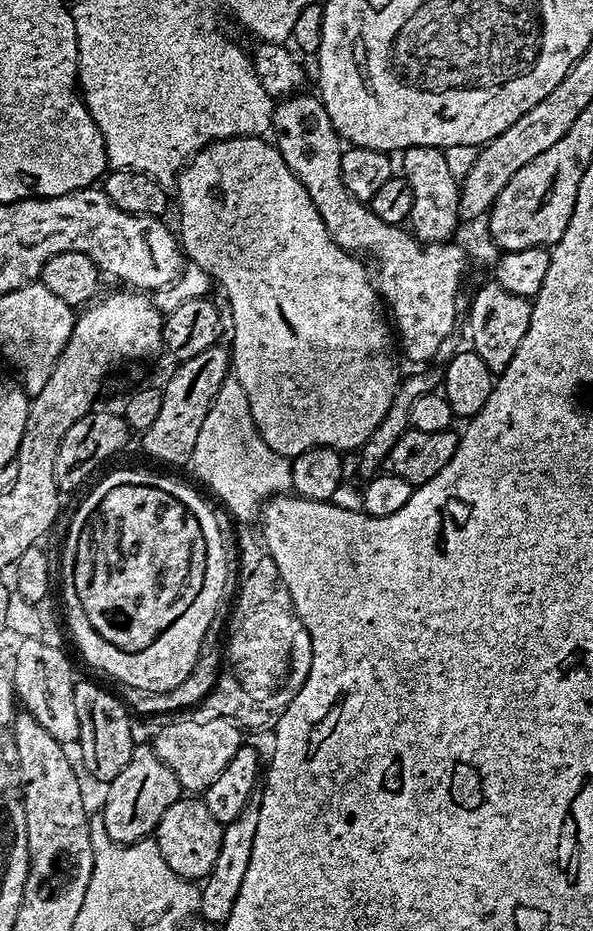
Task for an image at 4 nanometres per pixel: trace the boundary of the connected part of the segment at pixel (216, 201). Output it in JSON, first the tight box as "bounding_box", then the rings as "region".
{"bounding_box":[174,136,398,458],"region":[[[233,136],[230,140],[213,140],[185,163],[174,181],[176,187],[174,196],[175,199],[176,196],[180,199],[178,239],[184,249],[185,257],[191,263],[197,264],[202,271],[207,272],[217,285],[220,283],[224,287],[225,294],[228,295],[228,304],[232,307],[230,368],[234,376],[236,372],[235,383],[240,384],[242,390],[246,390],[252,421],[255,422],[261,438],[279,456],[289,458],[298,457],[315,447],[359,450],[366,442],[366,438],[370,438],[374,426],[382,422],[386,410],[390,410],[390,402],[398,387],[390,320],[369,269],[367,272],[363,262],[360,261],[363,259],[359,255],[347,252],[345,248],[332,241],[314,202],[310,202],[310,194],[306,194],[306,186],[302,186],[300,179],[290,170],[290,166],[286,166],[275,143],[268,141],[267,144],[266,141],[267,139],[259,136]]]}

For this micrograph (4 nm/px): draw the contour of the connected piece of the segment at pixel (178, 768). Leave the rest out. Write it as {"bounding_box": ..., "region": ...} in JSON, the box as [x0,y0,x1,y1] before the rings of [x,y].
{"bounding_box":[154,718,242,794],"region":[[[203,718],[204,720],[176,720],[168,724],[156,736],[154,747],[158,758],[174,770],[181,789],[188,794],[200,794],[226,770],[230,758],[242,746],[242,730],[233,720]]]}

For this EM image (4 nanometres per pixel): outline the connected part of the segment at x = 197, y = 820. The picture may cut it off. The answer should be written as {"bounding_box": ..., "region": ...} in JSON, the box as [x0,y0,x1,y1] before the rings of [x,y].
{"bounding_box":[154,798,223,882],"region":[[[181,798],[170,805],[166,814],[162,814],[154,839],[162,858],[166,858],[174,874],[178,874],[184,880],[200,882],[212,873],[218,850],[222,846],[223,833],[222,825],[214,818],[214,814],[210,814],[203,799]]]}

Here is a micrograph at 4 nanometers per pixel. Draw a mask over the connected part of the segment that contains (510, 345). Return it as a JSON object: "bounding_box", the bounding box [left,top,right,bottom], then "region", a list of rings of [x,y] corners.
{"bounding_box":[466,278,532,374],"region":[[[495,278],[489,279],[489,284],[484,284],[476,293],[472,296],[472,309],[467,309],[466,320],[468,316],[468,336],[472,339],[470,344],[471,351],[478,354],[478,358],[482,358],[482,362],[486,362],[486,366],[494,374],[502,373],[506,370],[506,366],[510,366],[510,358],[514,358],[514,354],[518,354],[518,346],[522,346],[522,338],[526,338],[526,330],[530,330],[530,314],[532,313],[532,300],[527,296],[518,296],[516,294],[510,294],[508,290],[502,290],[502,286],[496,281]]]}

